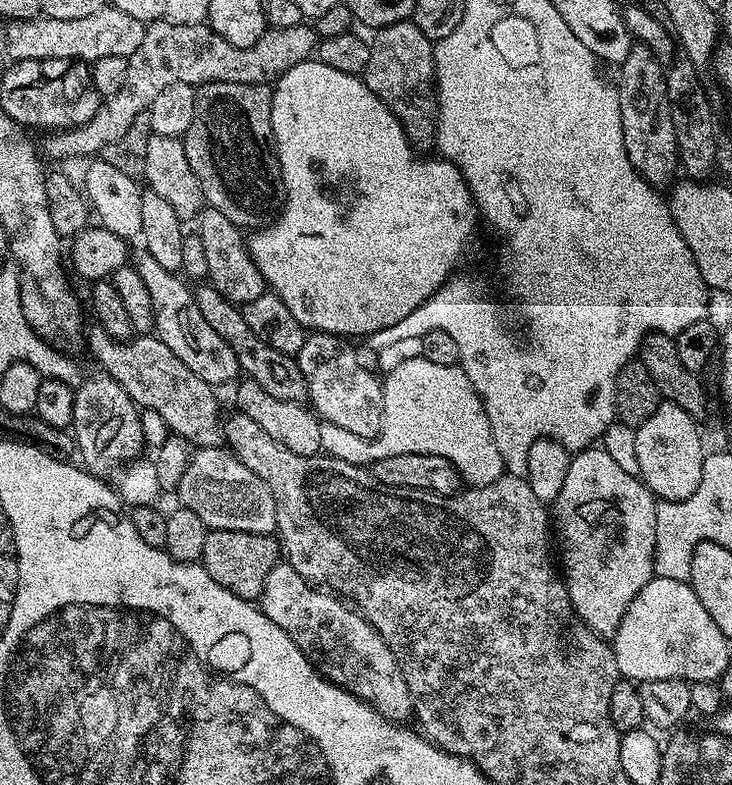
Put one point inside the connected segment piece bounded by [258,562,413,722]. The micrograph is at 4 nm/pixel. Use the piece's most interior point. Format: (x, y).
(342, 644)

